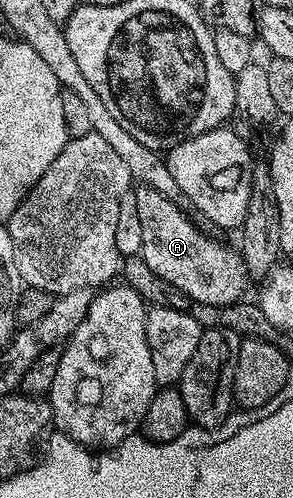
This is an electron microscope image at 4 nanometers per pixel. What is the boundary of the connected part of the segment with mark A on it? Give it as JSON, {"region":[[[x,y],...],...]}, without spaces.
{"region":[[[143,186],[133,189],[136,198],[136,211],[140,214],[140,226],[144,226],[144,242],[140,259],[148,262],[164,282],[168,282],[177,292],[190,302],[204,302],[208,306],[228,306],[239,303],[246,292],[246,282],[248,275],[245,262],[242,260],[241,251],[229,248],[226,244],[221,244],[218,240],[213,240],[210,236],[205,236],[192,221],[187,213],[168,200],[159,191]]]}

